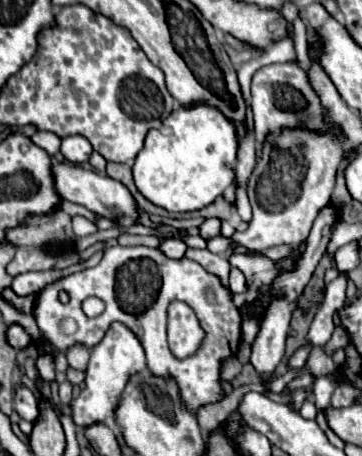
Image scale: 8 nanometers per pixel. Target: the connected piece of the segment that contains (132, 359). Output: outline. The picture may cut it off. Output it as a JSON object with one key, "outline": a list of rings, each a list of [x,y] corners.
{"outline":[[[113,324],[99,346],[91,350],[91,360],[85,376],[85,388],[79,392],[77,398],[69,402],[71,418],[77,428],[85,430],[91,424],[97,422],[109,422],[115,420],[115,410],[121,400],[121,392],[129,378],[145,368],[145,350],[141,348],[141,342],[125,328],[123,324]]]}

